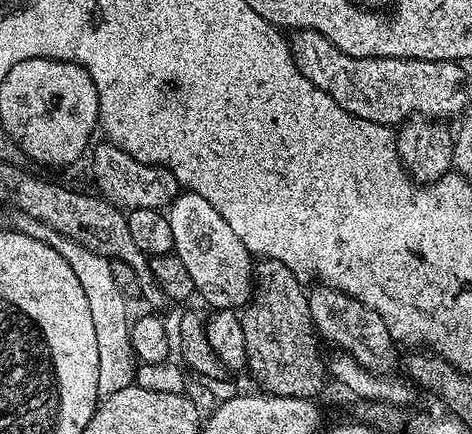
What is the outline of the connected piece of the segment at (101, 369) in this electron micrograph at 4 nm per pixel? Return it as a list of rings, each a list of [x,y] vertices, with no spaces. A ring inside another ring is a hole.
[[[54,234],[46,237],[47,244],[73,266],[73,274],[77,274],[77,282],[81,282],[81,290],[85,290],[85,298],[89,298],[89,314],[93,314],[93,331],[97,334],[97,390],[100,397],[117,394],[117,390],[125,390],[135,382],[137,361],[131,345],[131,325],[127,316],[127,300],[115,281],[112,261],[85,250],[85,246],[77,246],[64,236]]]

